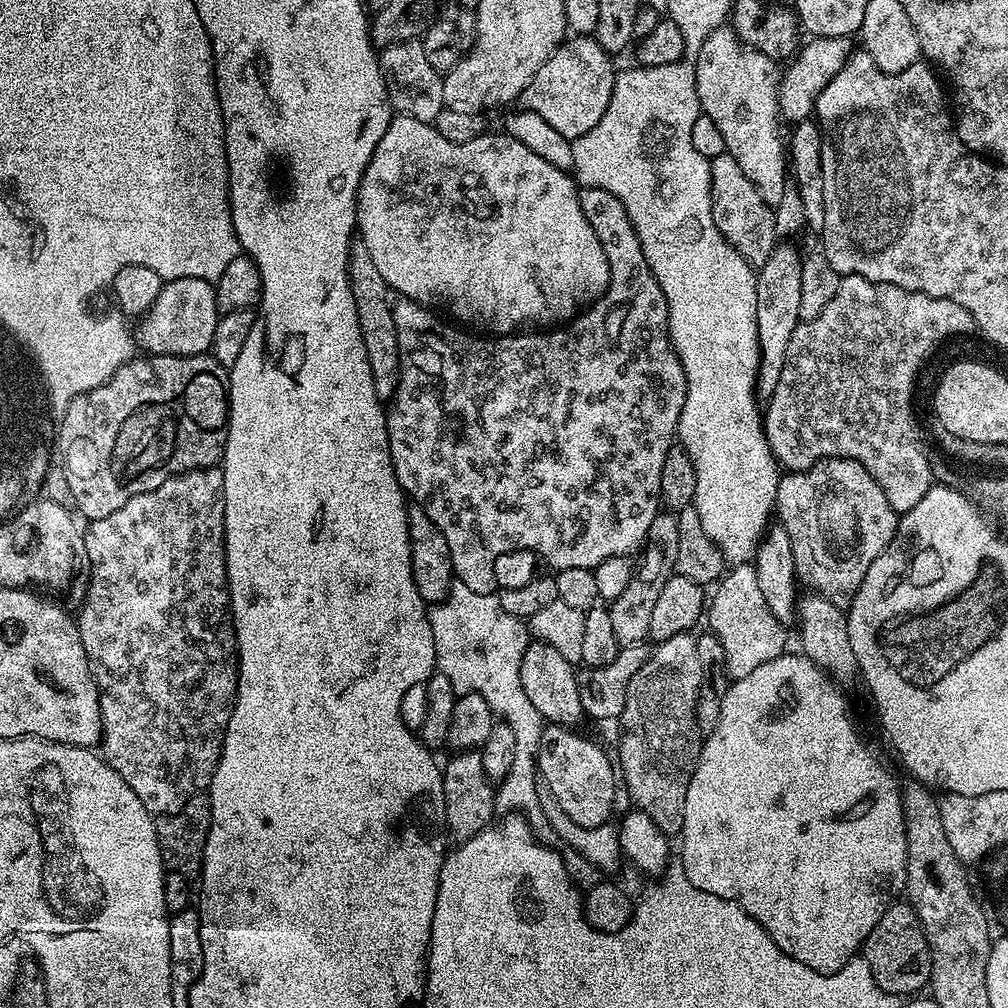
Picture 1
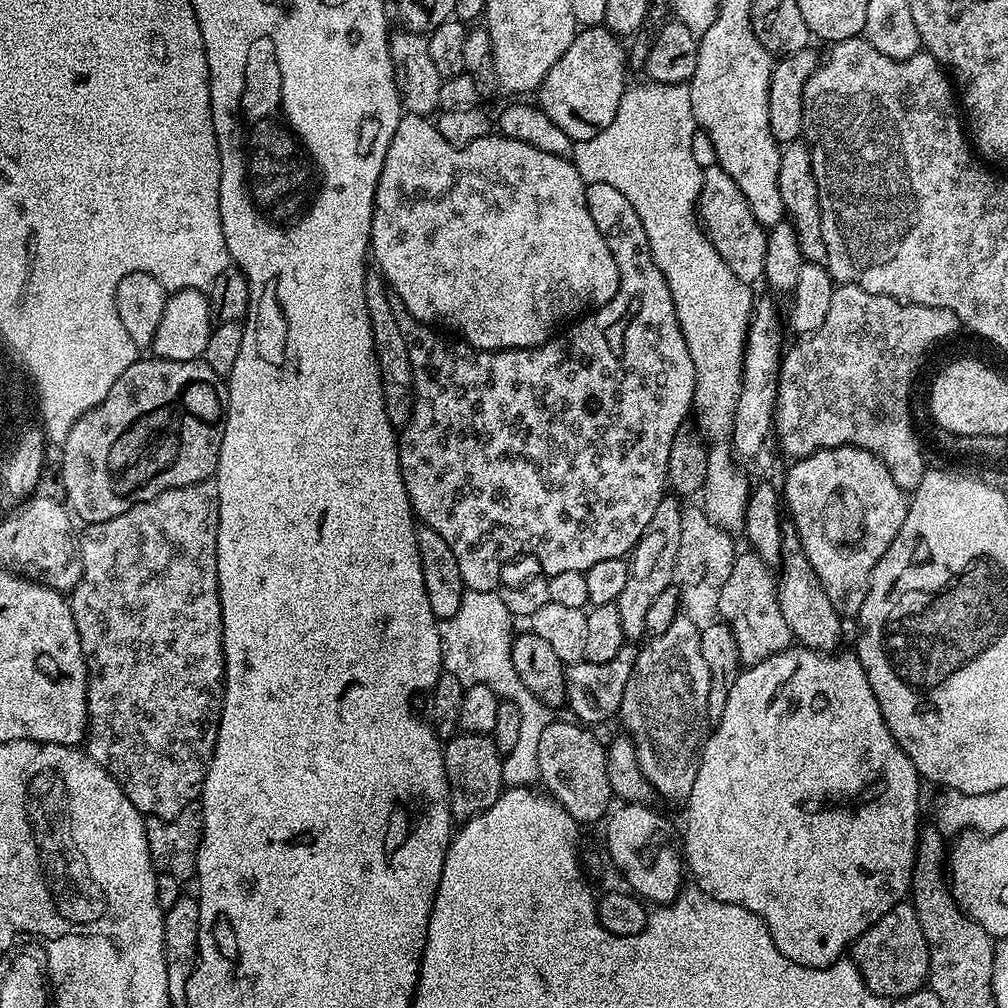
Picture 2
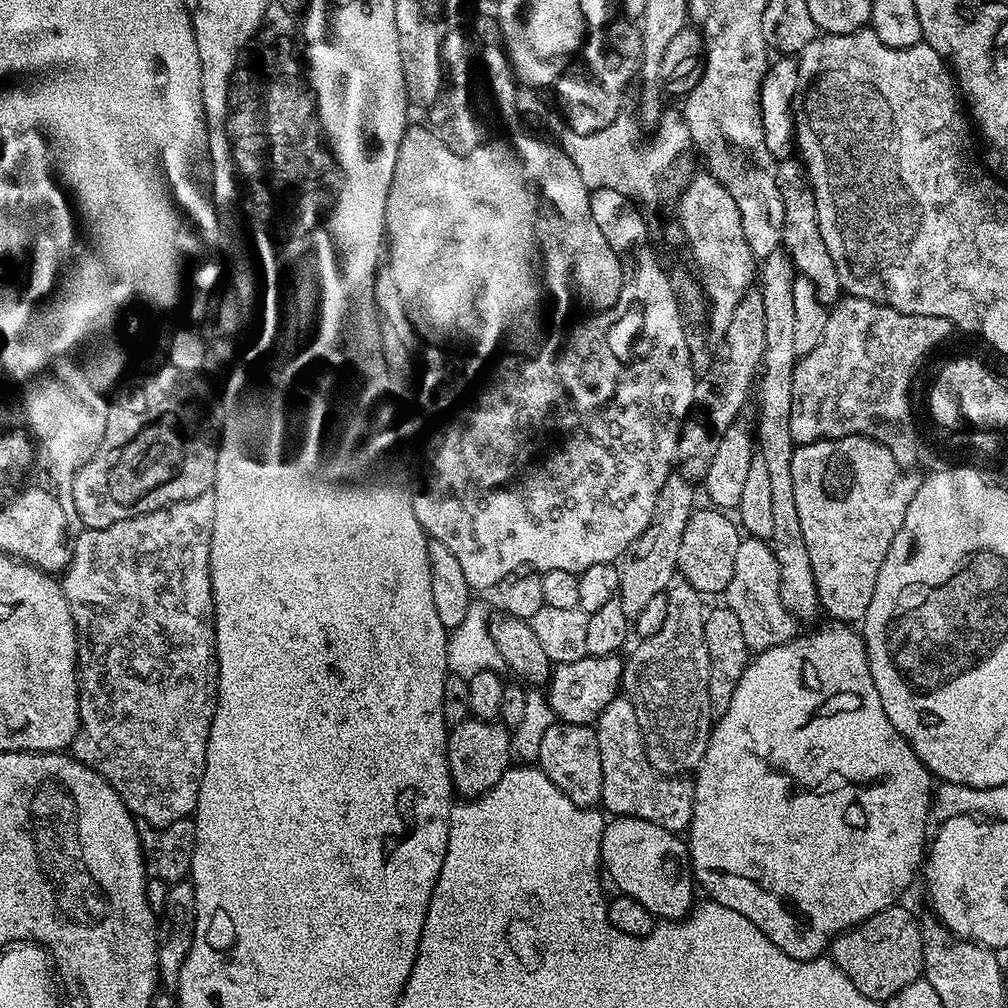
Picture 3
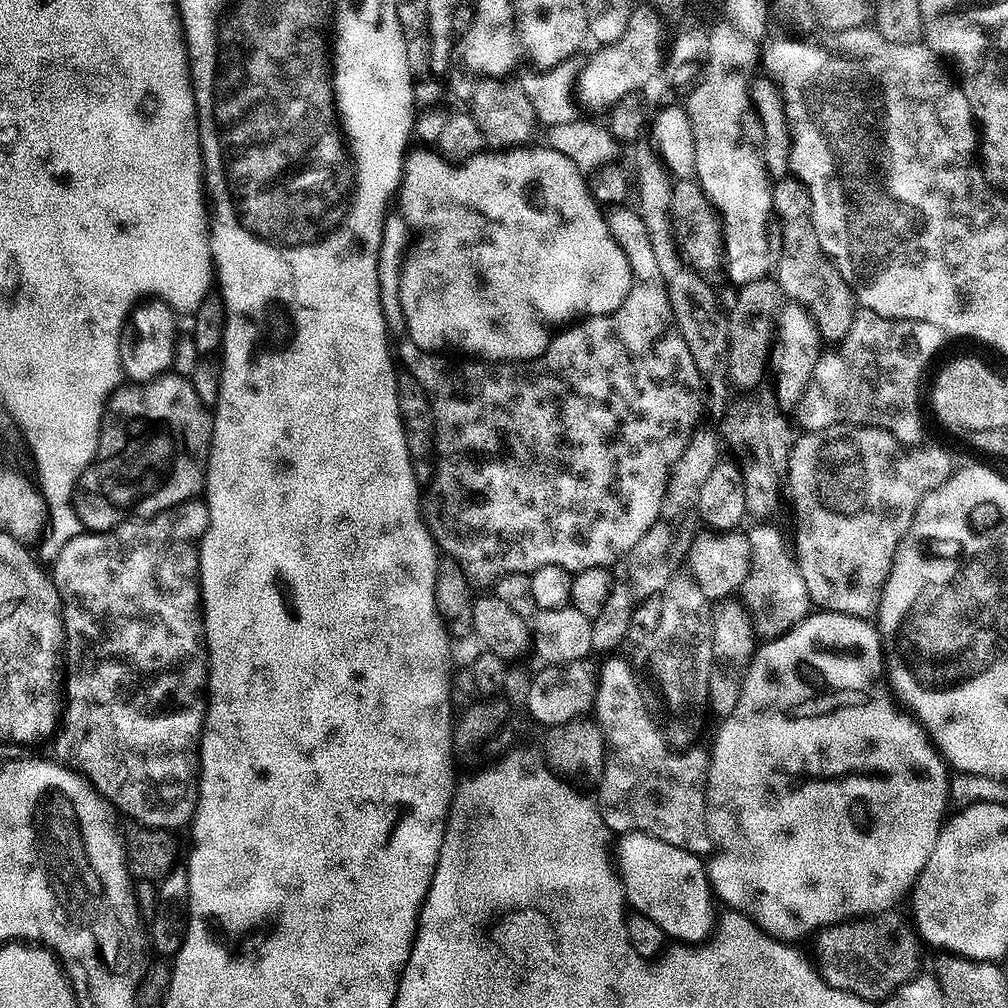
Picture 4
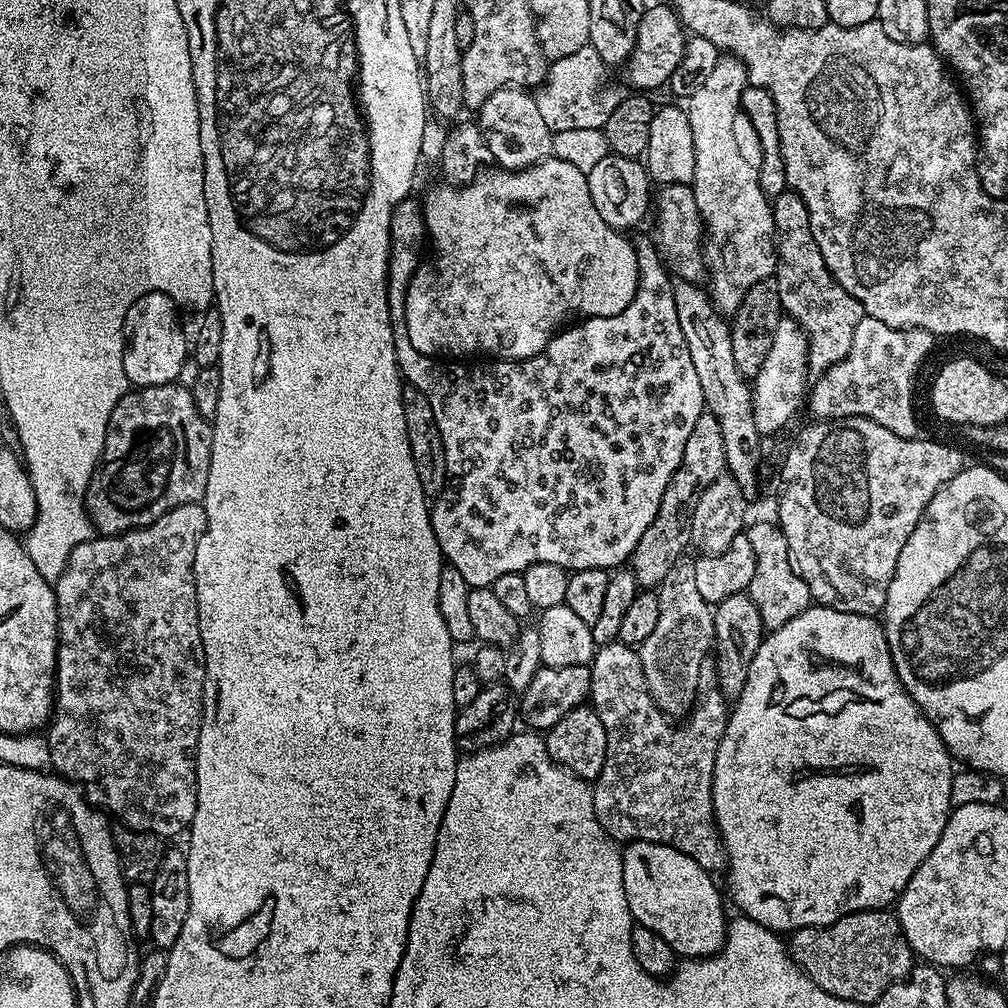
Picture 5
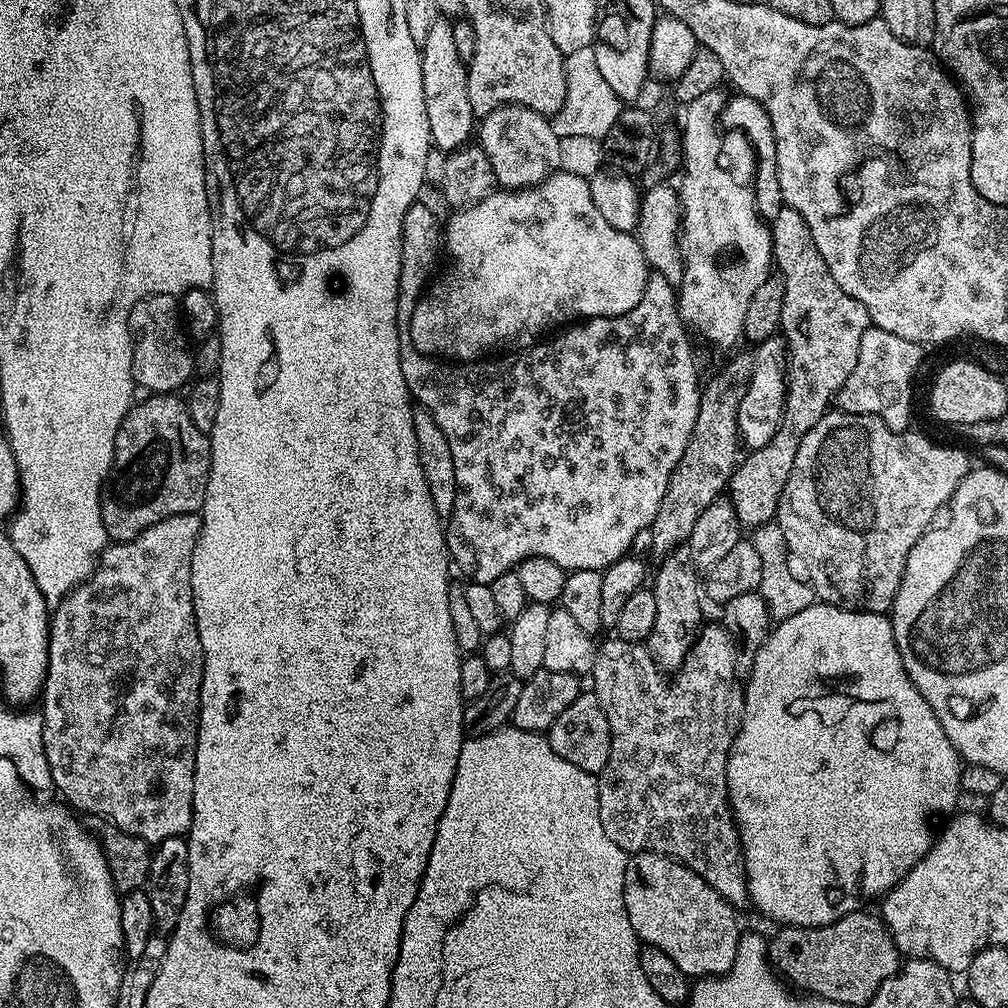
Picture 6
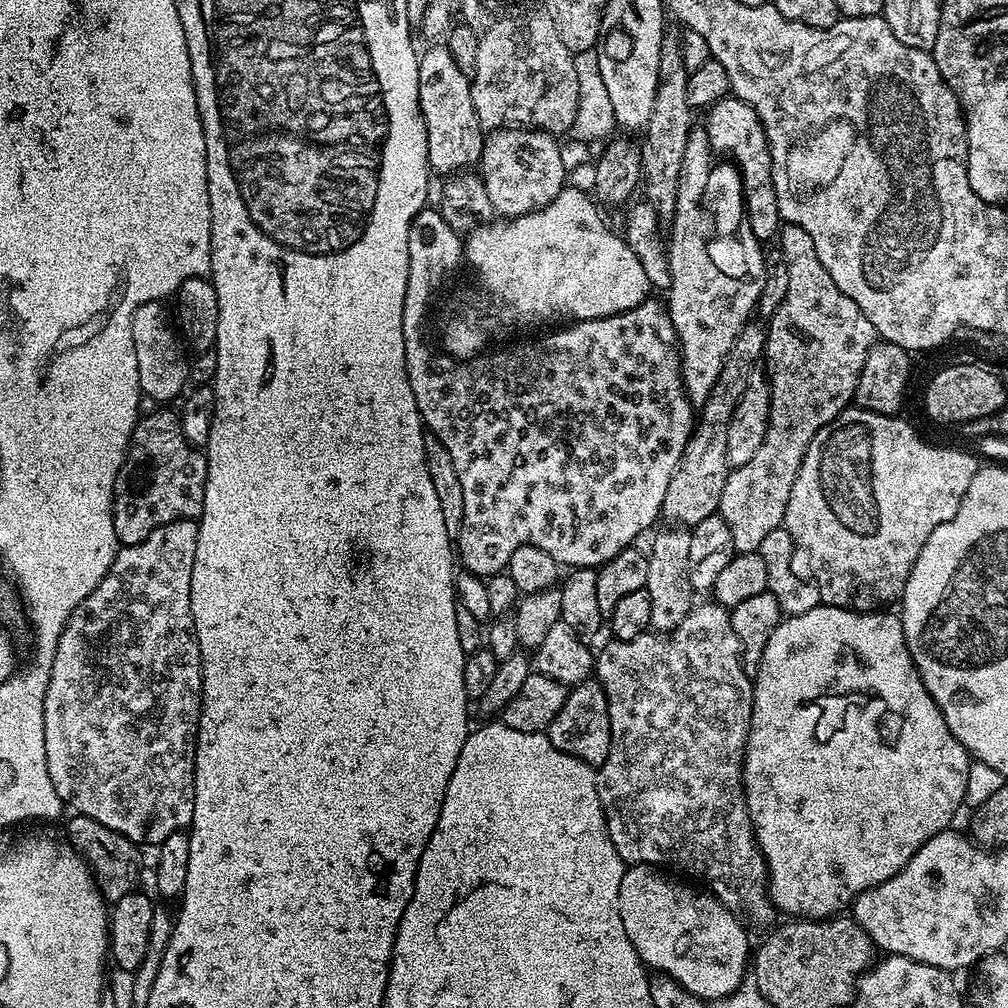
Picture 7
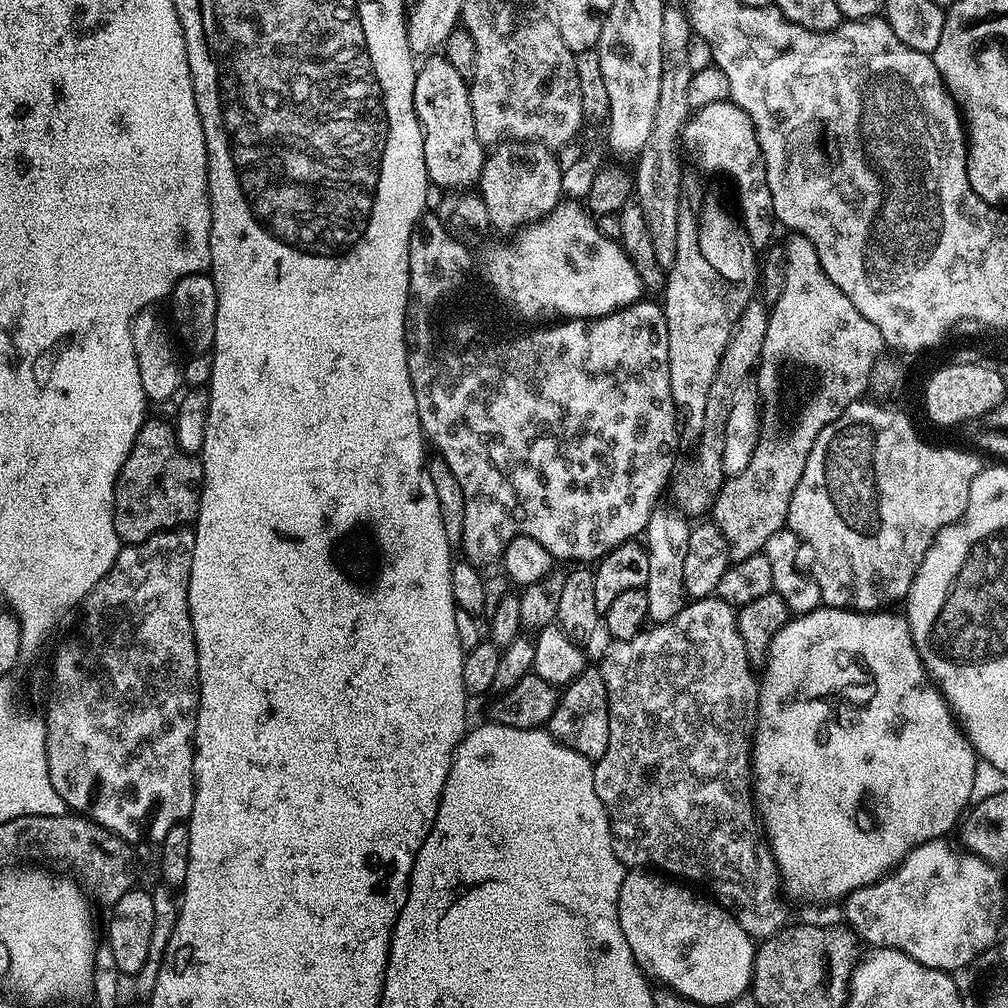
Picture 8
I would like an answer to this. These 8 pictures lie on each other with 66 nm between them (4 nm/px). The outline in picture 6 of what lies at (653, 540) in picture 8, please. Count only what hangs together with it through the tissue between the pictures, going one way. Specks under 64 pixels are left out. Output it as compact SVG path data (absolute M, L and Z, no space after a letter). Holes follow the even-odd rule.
M687 551L672 552L669 556L663 557L659 564L656 581L651 581L650 584L658 615L654 618L654 630L648 636L646 647L652 653L652 660L656 663L656 667L672 674L684 664L702 627L702 619L700 620L702 584L698 576L696 580L698 569L689 560Z

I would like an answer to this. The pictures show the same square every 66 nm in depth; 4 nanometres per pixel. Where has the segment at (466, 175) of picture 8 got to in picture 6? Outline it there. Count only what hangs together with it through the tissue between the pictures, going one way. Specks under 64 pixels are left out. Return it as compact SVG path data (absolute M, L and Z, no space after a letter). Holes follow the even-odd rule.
M438 18L426 34L426 42L420 50L422 62L422 94L426 98L426 122L430 122L432 143L444 154L451 154L457 148L465 147L473 139L474 125L478 118L472 113L467 90L468 65L459 57L454 46L453 21Z

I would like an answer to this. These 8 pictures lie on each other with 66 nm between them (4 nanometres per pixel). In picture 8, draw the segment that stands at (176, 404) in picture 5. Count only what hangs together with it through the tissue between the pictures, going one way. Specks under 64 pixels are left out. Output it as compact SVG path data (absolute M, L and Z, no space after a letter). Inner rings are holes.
M145 419L134 446L116 479L114 530L125 545L140 544L169 528L191 525L200 512L204 465L195 455L181 452L171 423Z

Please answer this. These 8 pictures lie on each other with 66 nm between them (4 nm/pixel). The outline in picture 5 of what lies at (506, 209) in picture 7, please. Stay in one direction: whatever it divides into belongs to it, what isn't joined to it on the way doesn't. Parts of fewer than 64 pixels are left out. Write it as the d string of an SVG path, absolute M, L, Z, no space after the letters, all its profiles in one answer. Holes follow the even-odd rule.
M505 86L494 91L478 109L476 123L483 132L488 153L505 171L523 168L547 159L552 153L552 131L538 109L536 99L518 86Z

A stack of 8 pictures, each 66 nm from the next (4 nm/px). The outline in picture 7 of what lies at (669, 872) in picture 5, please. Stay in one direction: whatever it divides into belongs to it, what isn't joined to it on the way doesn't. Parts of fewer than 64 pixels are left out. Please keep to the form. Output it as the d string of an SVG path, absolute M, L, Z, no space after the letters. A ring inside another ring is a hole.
M634 864L624 869L624 877L622 878L622 886L618 886L618 914L622 914L622 926L626 926L626 938L630 938L630 942L634 946L634 950L640 955L640 963L649 969L655 970L657 973L669 976L678 981L690 994L694 994L698 999L705 1002L718 1002L722 998L726 998L732 992L737 992L745 983L744 972L750 968L750 948L748 952L748 932L749 929L742 923L740 917L736 916L724 905L724 903L707 891L699 890L695 892L692 888L687 888L684 884L679 884L676 880L671 880L663 871L657 870L650 864Z

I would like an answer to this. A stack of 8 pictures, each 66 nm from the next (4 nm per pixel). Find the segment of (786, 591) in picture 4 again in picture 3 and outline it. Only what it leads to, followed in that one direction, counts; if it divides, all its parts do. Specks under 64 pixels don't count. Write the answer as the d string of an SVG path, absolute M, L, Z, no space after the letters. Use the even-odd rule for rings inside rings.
M741 539L738 554L734 557L734 578L730 578L722 599L730 610L734 610L738 623L742 625L742 635L746 638L749 653L765 652L796 639L798 621L788 613L786 606L782 606L778 558L774 558L769 541Z

